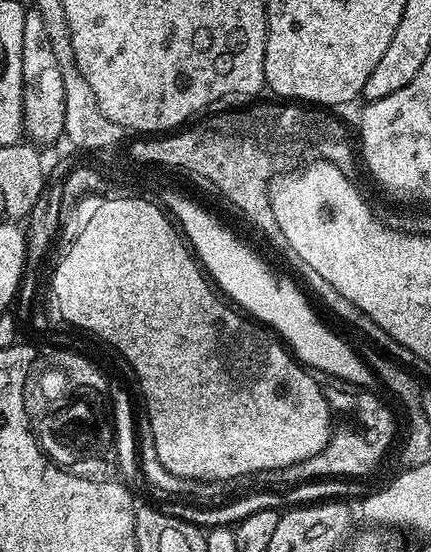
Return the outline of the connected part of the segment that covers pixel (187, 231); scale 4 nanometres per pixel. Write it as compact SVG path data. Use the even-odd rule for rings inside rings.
M175 197L168 212L169 217L180 227L185 241L192 247L193 253L203 271L212 279L213 285L235 307L241 308L251 319L273 331L303 366L319 375L331 374L342 381L339 383L349 384L367 392L373 391L376 375L370 369L369 361L365 357L361 358L336 331L329 330L318 319L317 312L310 307L309 300L302 295L301 288L297 286L298 282L289 277L267 273L263 266L230 238L230 234L210 221L208 213L205 207L199 209Z

